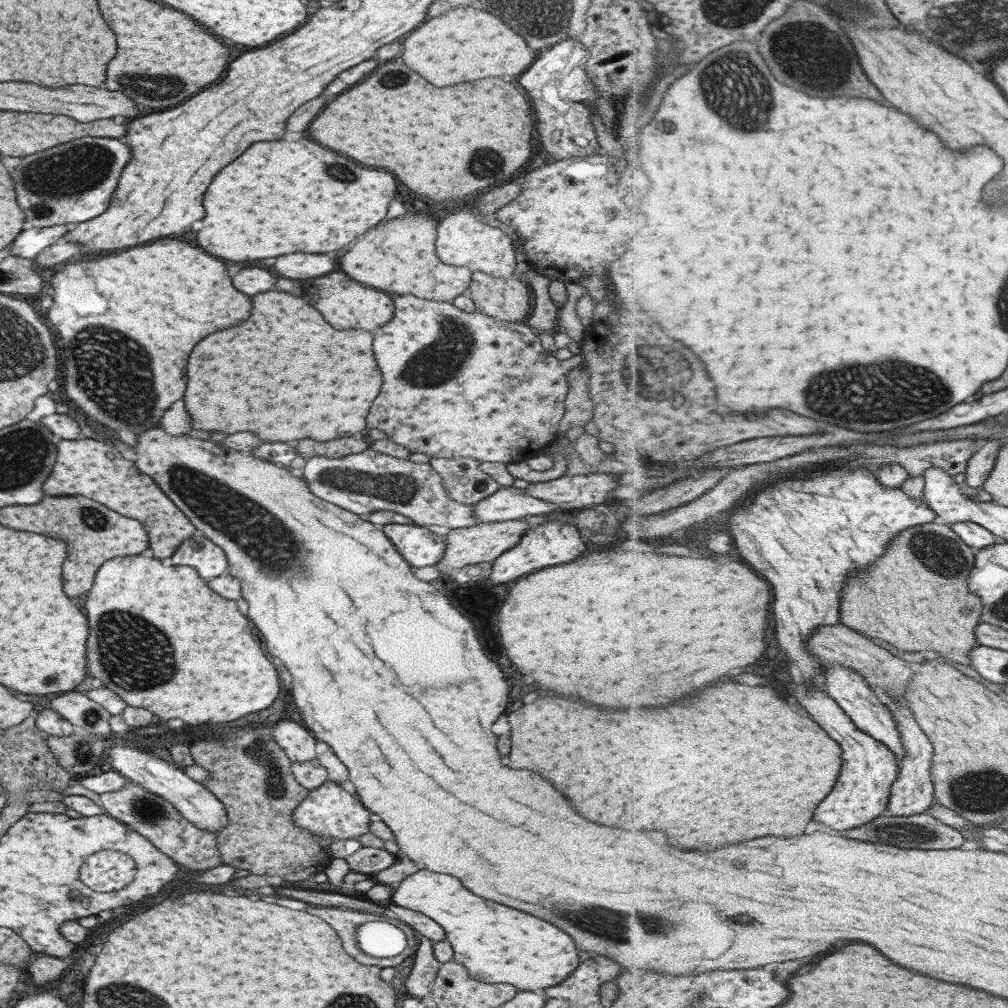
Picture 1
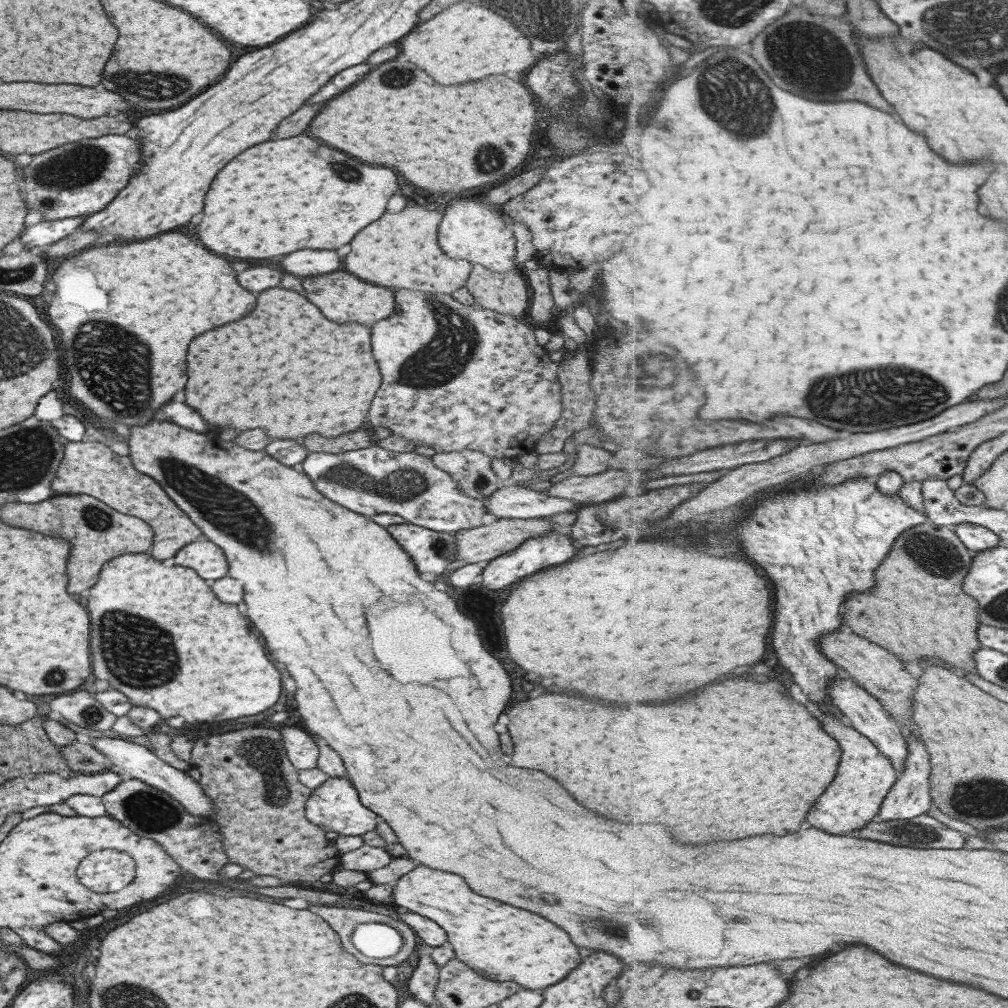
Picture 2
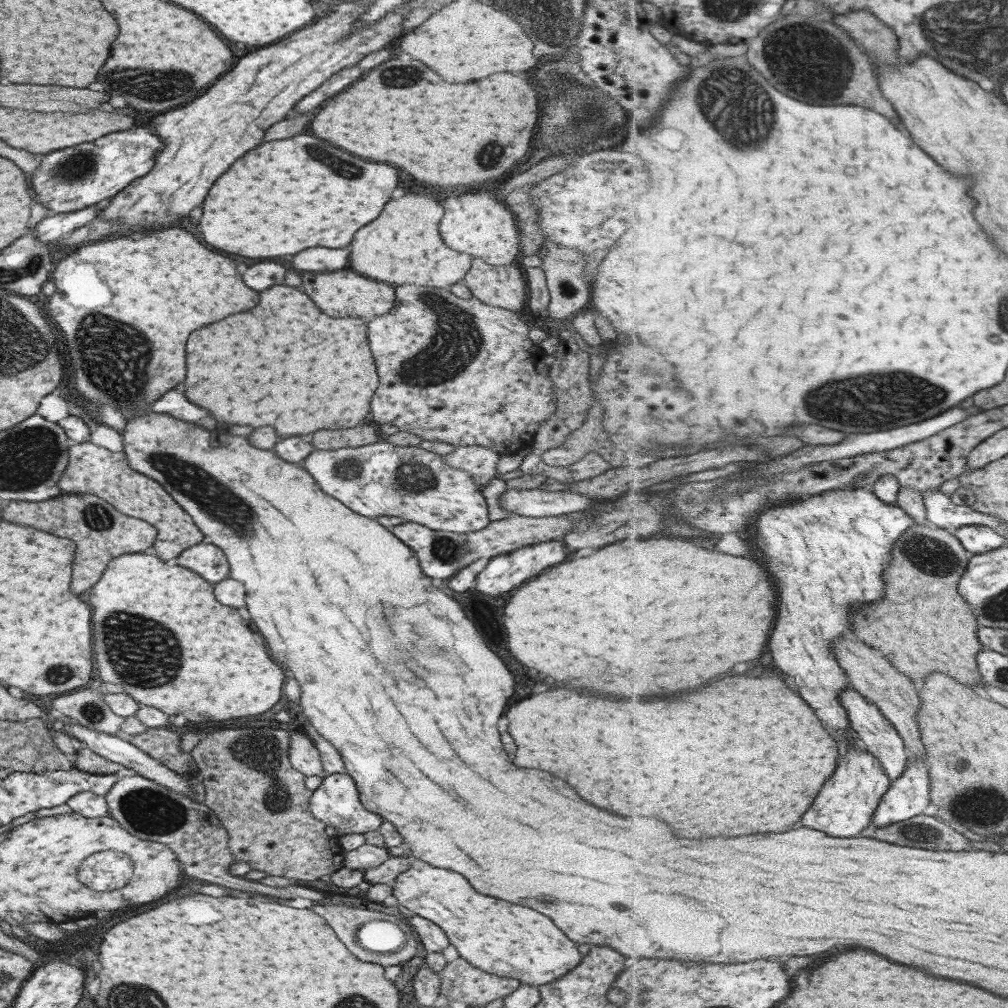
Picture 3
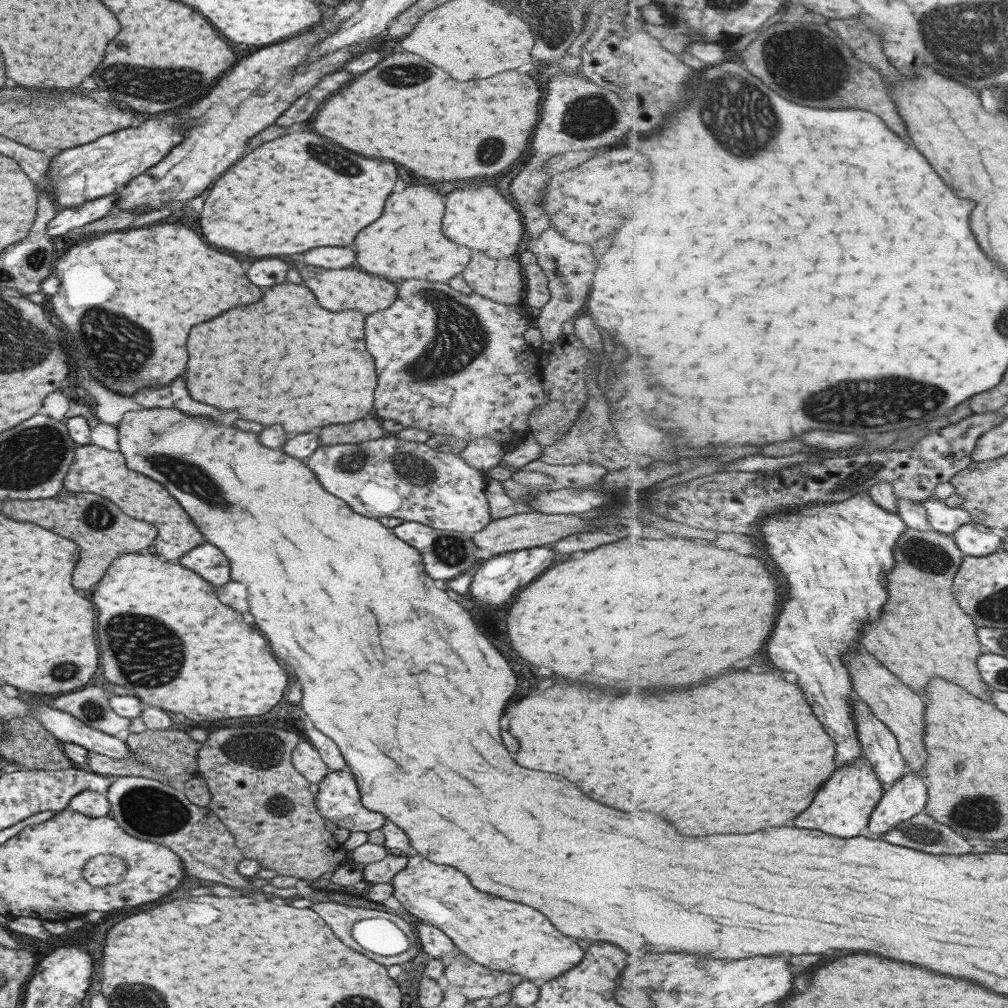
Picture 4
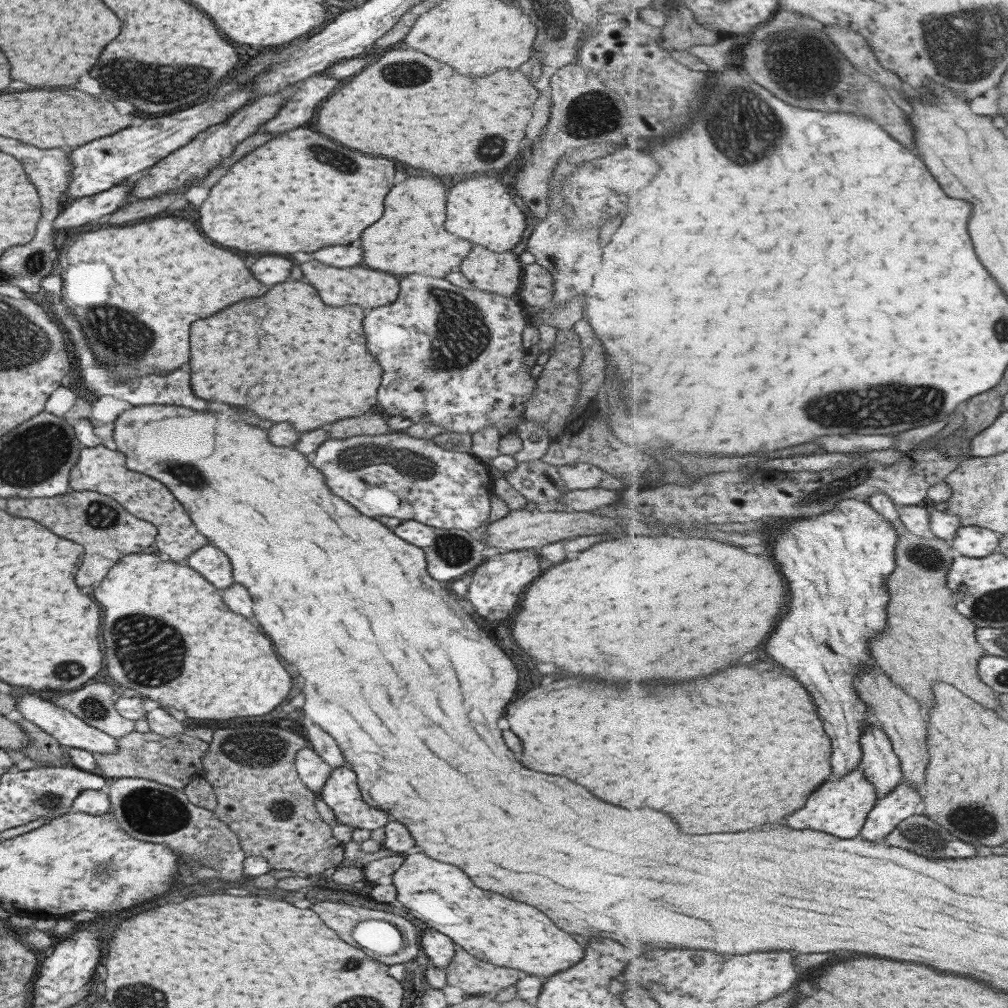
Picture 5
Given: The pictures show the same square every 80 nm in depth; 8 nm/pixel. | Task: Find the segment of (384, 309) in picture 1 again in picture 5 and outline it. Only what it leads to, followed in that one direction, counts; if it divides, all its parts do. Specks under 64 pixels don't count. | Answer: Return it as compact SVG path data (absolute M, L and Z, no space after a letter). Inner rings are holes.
M311 260L311 262L301 264L299 268L301 268L303 278L307 280L307 284L311 284L317 290L321 302L327 304L327 306L357 304L357 306L361 306L366 311L393 302L399 290L397 277L393 278L387 272L361 265L345 268L329 268L329 266L323 266L323 264Z

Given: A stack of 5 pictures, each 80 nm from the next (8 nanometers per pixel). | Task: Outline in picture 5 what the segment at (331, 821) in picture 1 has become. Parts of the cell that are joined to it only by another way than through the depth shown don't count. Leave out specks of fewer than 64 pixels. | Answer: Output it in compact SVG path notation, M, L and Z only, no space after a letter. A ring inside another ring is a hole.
M345 764L332 769L318 796L331 809L338 824L373 831L391 819L385 811L363 802L355 774Z

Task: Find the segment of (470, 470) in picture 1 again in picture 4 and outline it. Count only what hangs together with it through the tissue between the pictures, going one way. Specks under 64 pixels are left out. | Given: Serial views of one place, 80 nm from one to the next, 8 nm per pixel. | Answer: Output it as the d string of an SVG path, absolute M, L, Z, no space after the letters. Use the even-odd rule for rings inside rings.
M492 438L470 440L465 448L458 452L467 466L472 466L483 475L486 475L486 472L490 468L498 465L504 453L505 450L503 450L501 445Z

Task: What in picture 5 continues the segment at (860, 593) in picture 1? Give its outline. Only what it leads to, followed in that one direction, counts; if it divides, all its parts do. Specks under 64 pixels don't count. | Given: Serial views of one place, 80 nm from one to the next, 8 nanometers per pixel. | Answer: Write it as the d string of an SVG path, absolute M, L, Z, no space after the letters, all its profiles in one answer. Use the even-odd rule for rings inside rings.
M907 530L900 536L896 548L897 568L892 574L893 578L889 578L889 626L881 636L871 642L871 655L879 660L879 666L887 670L888 675L891 674L893 682L905 686L909 694L919 700L925 700L931 706L935 706L935 694L931 688L937 686L937 682L953 682L953 686L965 690L965 694L969 694L971 698L977 698L978 703L1005 715L999 693L992 686L985 684L980 677L980 658L986 655L986 650L976 637L978 626L955 608L957 600L953 598L952 588L948 585L948 574L956 561L950 545L933 533L923 536Z

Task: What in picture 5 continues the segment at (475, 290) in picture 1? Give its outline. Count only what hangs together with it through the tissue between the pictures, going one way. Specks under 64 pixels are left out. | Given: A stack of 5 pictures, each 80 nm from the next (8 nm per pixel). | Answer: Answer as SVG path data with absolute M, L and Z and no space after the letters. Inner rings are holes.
M473 245L457 268L472 287L507 298L516 298L522 265L511 250L491 252Z

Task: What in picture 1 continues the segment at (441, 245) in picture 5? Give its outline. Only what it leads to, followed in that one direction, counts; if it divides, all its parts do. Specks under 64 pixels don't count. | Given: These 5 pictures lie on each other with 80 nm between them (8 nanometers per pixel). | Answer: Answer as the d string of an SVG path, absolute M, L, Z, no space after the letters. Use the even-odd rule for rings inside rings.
M413 214L413 216L393 218L391 222L377 226L377 228L371 228L363 236L359 236L357 242L349 248L349 252L345 252L345 256L341 256L339 268L341 268L341 272L361 285L384 291L392 296L412 294L425 300L451 303L456 296L467 292L471 272L468 268L461 266L441 264L437 258L433 242L435 242L435 222L431 220L431 216Z

